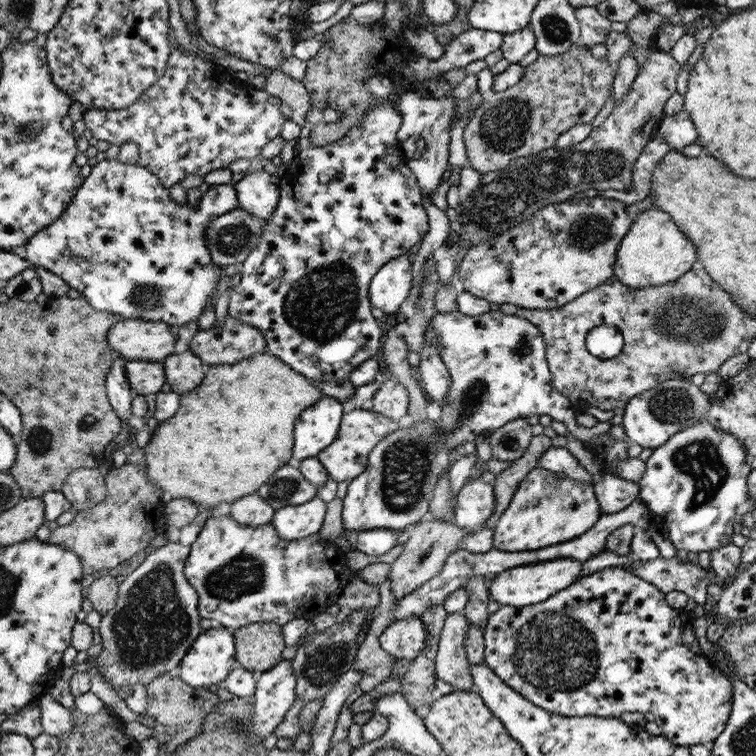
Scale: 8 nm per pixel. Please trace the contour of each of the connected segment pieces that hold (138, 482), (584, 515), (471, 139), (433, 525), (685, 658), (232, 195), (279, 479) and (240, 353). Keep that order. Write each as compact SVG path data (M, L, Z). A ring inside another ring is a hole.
M127 462L118 469L112 468L105 478L105 486L107 487L107 496L104 502L100 502L82 513L75 511L76 515L72 522L67 526L58 526L51 532L50 538L47 540L47 544L70 548L72 552L76 552L84 562L82 568L85 568L86 574L92 574L92 572L98 572L104 568L112 569L132 556L136 556L141 550L144 551L156 536L165 536L172 532L166 525L163 513L167 495L150 482L143 464Z
M544 468L532 470L519 484L510 507L494 528L493 549L524 552L582 537L601 517L592 484L576 483Z
M619 33L618 52L610 52L607 61L596 60L580 44L559 56L539 56L524 68L518 84L483 99L475 110L463 132L469 166L482 175L504 168L518 157L554 147L558 137L572 126L592 123L608 100L620 65L617 61L634 45L628 35Z
M430 517L426 518L424 522L417 524L410 534L410 539L405 543L404 551L391 564L389 579L395 597L393 608L396 608L400 600L405 598L410 592L414 592L418 586L434 578L442 570L450 554L458 551L457 545L460 540L468 534L472 533L458 528L453 523L442 522Z
M610 566L600 572L588 574L570 583L570 586L550 596L549 600L539 604L515 608L512 606L500 606L500 609L490 615L484 631L485 655L484 663L494 674L502 678L518 694L526 697L532 704L545 708L548 712L558 713L562 716L603 716L619 717L624 712L650 712L654 715L654 722L662 728L663 735L670 743L680 747L692 747L696 745L710 745L720 734L730 718L734 686L732 682L716 667L706 654L700 649L698 638L694 635L693 617L685 610L671 608L665 594L653 584L634 576L622 566Z
M104 159L91 168L91 173L74 195L65 214L38 231L24 245L24 259L30 266L50 270L78 290L95 309L118 313L126 319L160 321L178 328L197 321L208 305L216 306L216 286L225 274L224 267L212 263L206 246L206 229L216 217L239 208L235 185L210 186L198 206L178 204L147 168Z
M284 465L256 492L274 510L305 504L317 497L318 488L308 482L299 468Z
M228 313L222 322L224 327L216 327L213 325L208 330L200 329L192 338L189 348L201 361L207 365L234 364L240 362L244 358L251 358L254 355L264 353L266 348L266 339L262 335L260 329L247 325L244 321L240 321L238 317L234 317Z

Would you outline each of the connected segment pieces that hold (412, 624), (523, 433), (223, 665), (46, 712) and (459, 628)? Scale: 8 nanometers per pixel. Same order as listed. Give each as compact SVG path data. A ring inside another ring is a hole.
M420 615L391 620L379 636L380 646L396 659L414 660L426 648L428 633Z
M526 418L510 420L490 435L492 459L516 461L526 452L533 437L532 425Z
M226 627L201 632L178 666L179 677L194 688L214 688L237 665L235 640Z
M46 692L40 700L41 725L42 730L47 735L59 738L67 738L72 731L72 714L68 707L62 703L58 703L56 699L52 699L52 695Z
M462 613L449 614L439 636L435 673L448 682L453 690L470 690L473 684L471 666L466 658L464 639L469 622Z

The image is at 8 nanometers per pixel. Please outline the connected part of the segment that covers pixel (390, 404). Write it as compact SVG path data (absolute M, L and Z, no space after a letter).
M380 381L380 386L370 399L372 412L382 414L396 425L408 414L408 389L400 382Z

